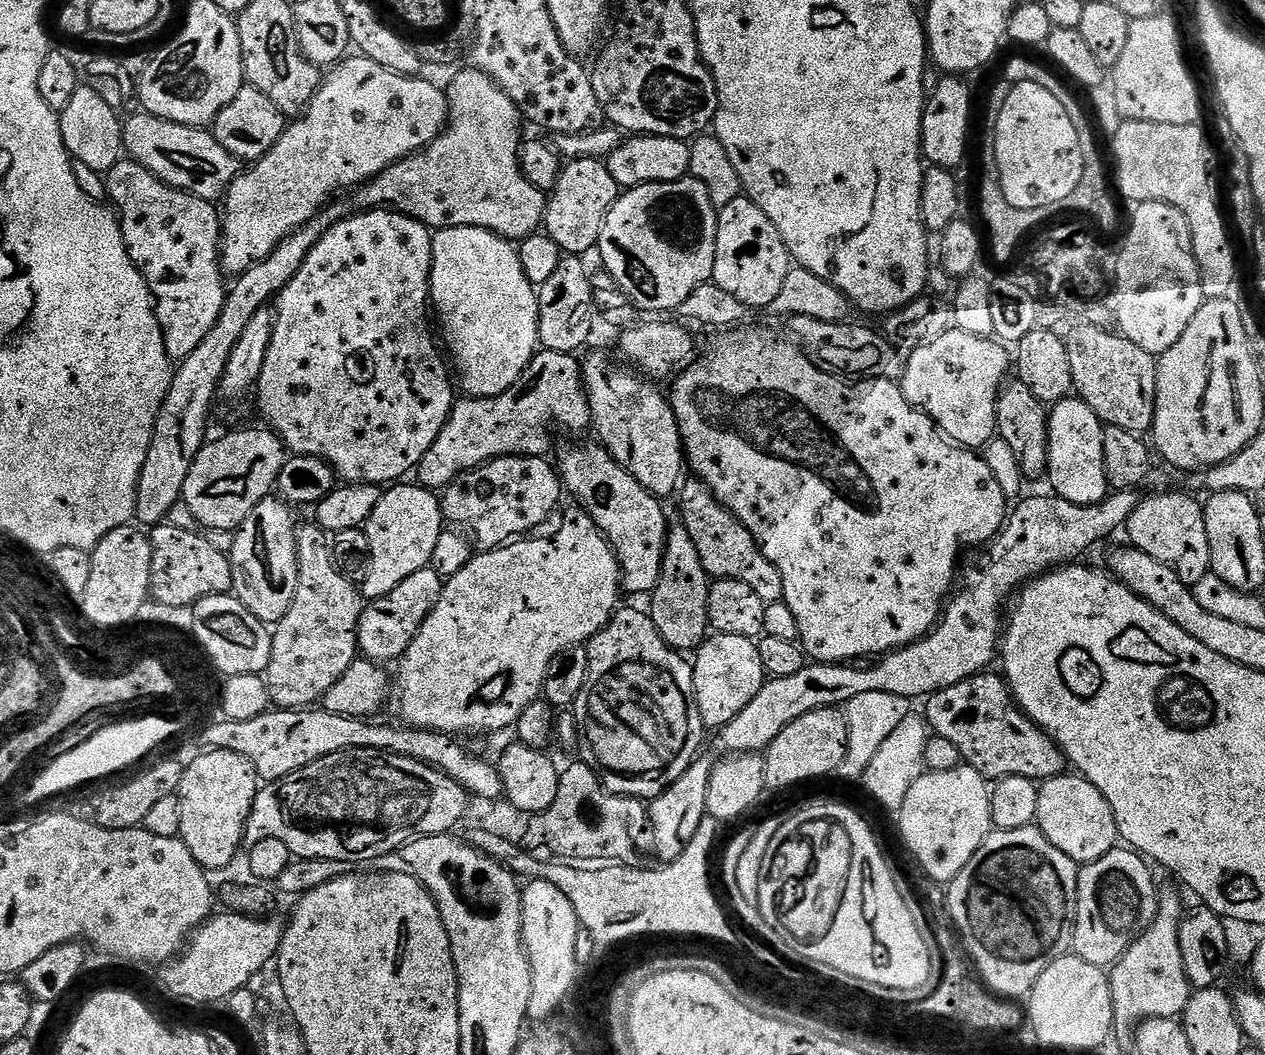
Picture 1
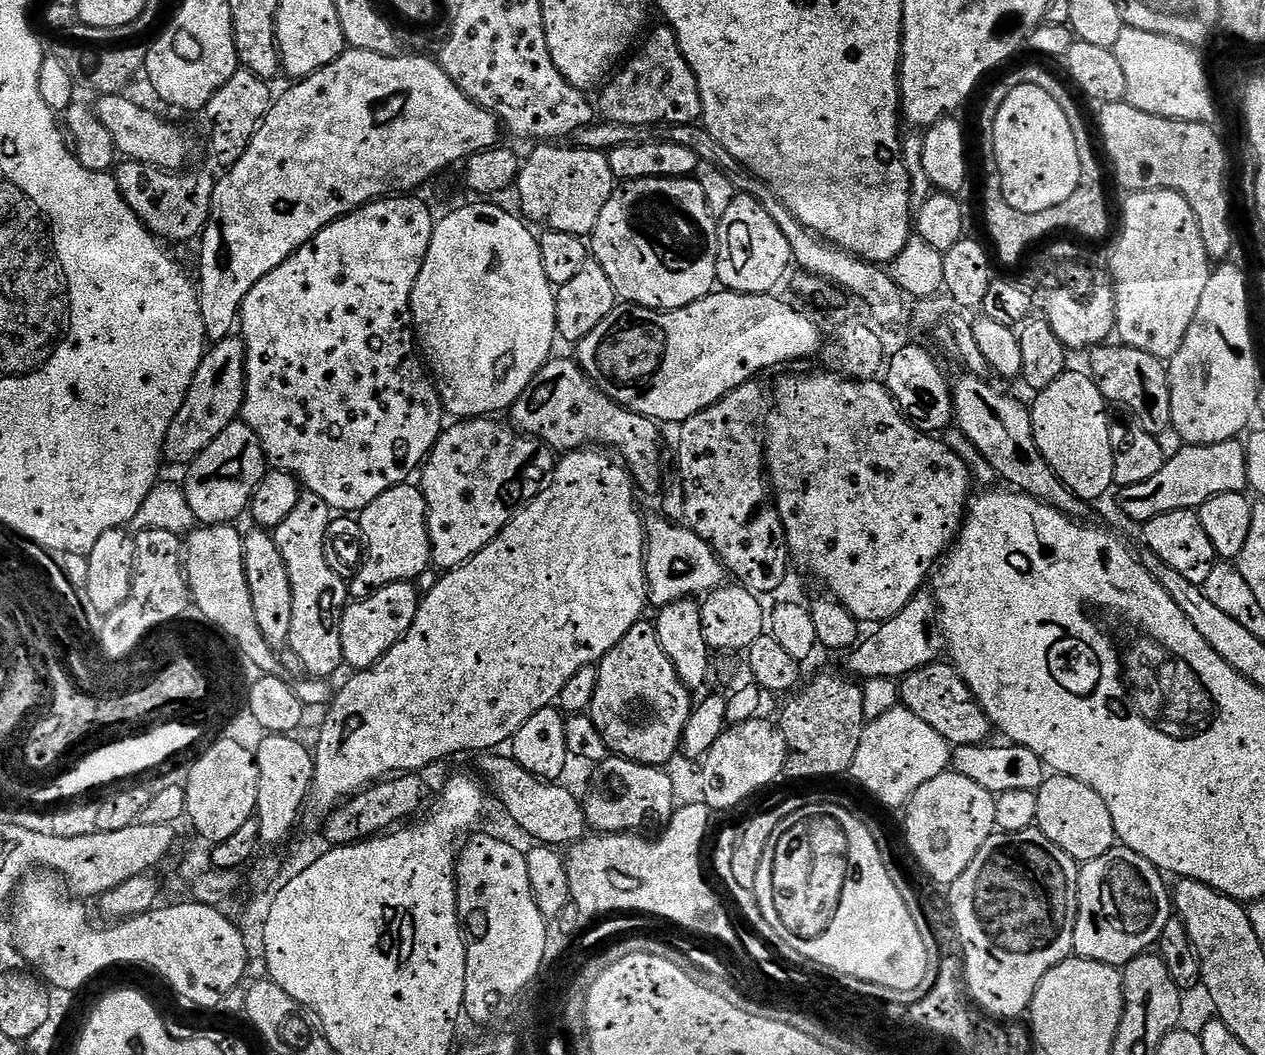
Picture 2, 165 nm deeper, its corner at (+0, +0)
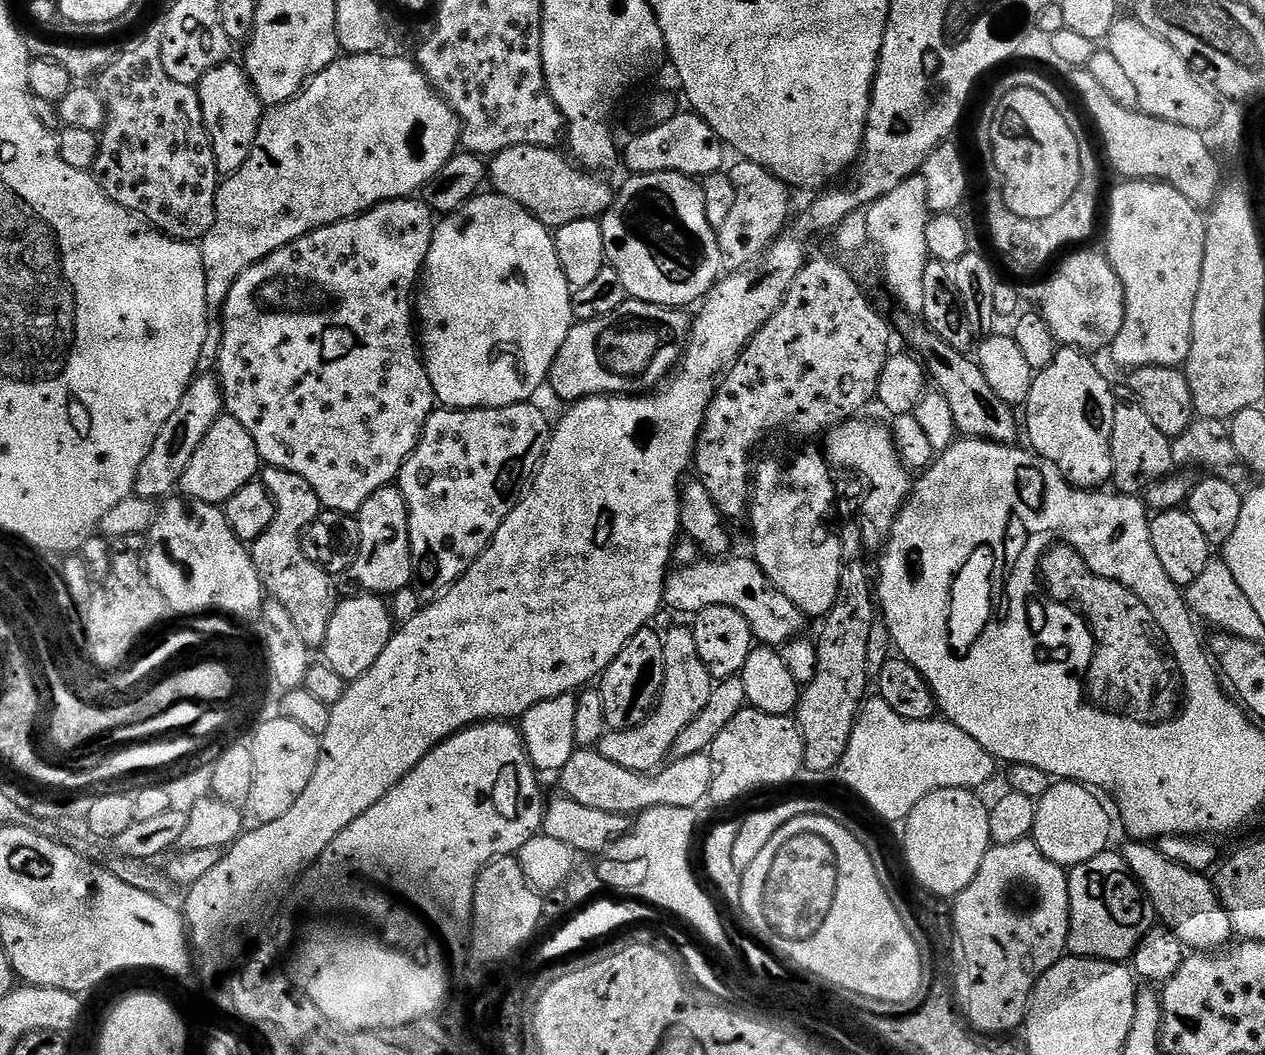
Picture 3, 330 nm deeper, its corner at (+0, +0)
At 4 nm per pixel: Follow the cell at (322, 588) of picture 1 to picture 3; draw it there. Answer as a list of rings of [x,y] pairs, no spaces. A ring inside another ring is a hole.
[[[265,467],[262,472],[262,483],[276,503],[274,522],[250,545],[252,561],[260,571],[260,581],[264,583],[265,593],[273,600],[280,600],[282,606],[294,621],[294,627],[300,633],[302,642],[306,642],[309,650],[323,649],[326,642],[326,630],[330,630],[330,618],[334,618],[334,610],[338,603],[336,584],[325,568],[320,568],[302,550],[300,533],[319,518],[322,511],[318,494],[301,478],[299,474],[290,474],[290,470]]]

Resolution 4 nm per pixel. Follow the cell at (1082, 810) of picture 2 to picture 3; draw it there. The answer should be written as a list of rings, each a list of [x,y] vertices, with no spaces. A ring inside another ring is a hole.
[[[1061,780],[1053,783],[1048,793],[1036,801],[1030,839],[1036,843],[1038,850],[1042,850],[1042,854],[1046,854],[1046,858],[1050,858],[1050,862],[1071,870],[1082,862],[1090,862],[1090,858],[1098,858],[1109,851],[1113,813],[1104,809],[1099,798],[1101,799],[1093,789],[1083,784],[1077,784],[1074,780]]]

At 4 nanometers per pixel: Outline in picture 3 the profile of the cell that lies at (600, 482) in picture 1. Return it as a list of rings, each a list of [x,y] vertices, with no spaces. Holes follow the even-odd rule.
[[[740,556],[737,560],[700,558],[697,564],[688,564],[685,568],[678,569],[677,572],[676,569],[669,571],[668,579],[664,582],[664,604],[672,607],[676,612],[689,612],[689,614],[701,612],[710,606],[730,606],[738,610],[738,614],[742,614],[746,622],[750,622],[753,637],[764,646],[783,646],[790,640],[803,637],[805,635],[804,623],[806,623],[804,612],[798,610],[798,606],[794,606],[794,602],[786,598],[786,594],[782,594],[772,585],[768,575],[756,565],[755,559],[745,556]]]

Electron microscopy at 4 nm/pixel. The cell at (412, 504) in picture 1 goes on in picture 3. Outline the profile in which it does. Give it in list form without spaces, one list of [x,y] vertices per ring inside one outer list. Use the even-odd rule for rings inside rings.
[[[389,486],[370,494],[358,513],[360,525],[360,549],[356,561],[352,563],[350,576],[356,579],[357,589],[374,596],[391,597],[393,592],[409,587],[412,578],[412,551],[410,550],[410,530],[408,529],[408,507],[406,498],[400,493],[399,487]]]

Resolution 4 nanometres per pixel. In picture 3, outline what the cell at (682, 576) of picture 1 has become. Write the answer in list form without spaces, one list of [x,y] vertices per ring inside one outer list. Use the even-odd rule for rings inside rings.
[[[691,627],[672,628],[663,633],[664,649],[664,685],[656,707],[631,728],[613,728],[601,738],[598,750],[602,758],[610,758],[614,766],[626,766],[626,770],[635,772],[657,771],[672,756],[674,742],[678,742],[678,734],[702,714],[702,706],[710,702],[710,694],[714,687],[711,674],[706,670],[702,658],[698,654],[698,642],[694,642]]]

